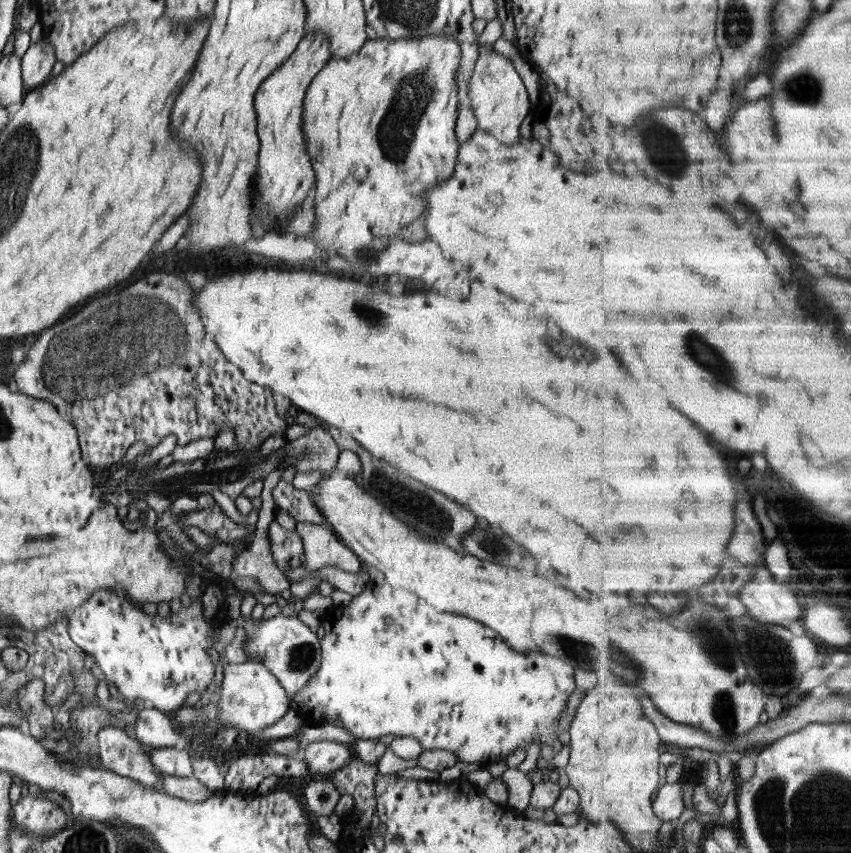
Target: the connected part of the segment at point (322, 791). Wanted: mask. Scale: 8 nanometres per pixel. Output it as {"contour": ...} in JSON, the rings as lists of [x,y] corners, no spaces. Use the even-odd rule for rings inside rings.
{"contour":[[[315,778],[304,790],[306,806],[317,816],[334,816],[334,808],[340,802],[340,798],[340,792],[337,792],[330,780]]]}

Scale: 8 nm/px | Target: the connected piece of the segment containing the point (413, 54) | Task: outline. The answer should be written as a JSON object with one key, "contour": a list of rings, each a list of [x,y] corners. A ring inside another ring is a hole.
{"contour":[[[426,35],[425,37],[422,37],[420,39],[413,39],[413,38],[405,38],[405,39],[369,39],[362,45],[362,48],[360,48],[359,51],[356,51],[354,55],[351,57],[348,57],[347,59],[340,60],[335,59],[334,57],[331,57],[329,61],[324,65],[324,68],[312,79],[312,84],[309,84],[308,90],[306,90],[305,99],[303,102],[303,131],[305,132],[305,147],[307,148],[307,151],[309,152],[309,155],[311,156],[311,161],[313,162],[313,169],[314,174],[316,174],[316,183],[314,183],[314,189],[315,189],[315,198],[314,198],[314,212],[316,212],[316,219],[315,222],[313,222],[314,230],[310,235],[308,235],[309,240],[312,240],[312,242],[317,242],[315,244],[317,251],[317,256],[321,255],[321,257],[327,257],[327,261],[324,259],[323,263],[321,263],[318,273],[324,274],[324,276],[332,276],[332,277],[351,277],[351,276],[342,276],[342,264],[348,260],[348,262],[354,262],[356,264],[356,260],[360,260],[360,252],[368,252],[368,248],[372,248],[372,243],[375,239],[386,239],[388,240],[388,244],[392,244],[392,252],[388,252],[388,256],[397,256],[399,254],[399,247],[401,245],[401,242],[404,241],[404,233],[405,227],[410,225],[411,222],[423,214],[423,210],[426,209],[426,201],[424,201],[423,194],[430,190],[430,188],[434,188],[434,185],[430,183],[430,180],[424,184],[422,182],[422,176],[424,174],[438,174],[438,183],[434,184],[440,184],[442,180],[447,180],[447,178],[452,177],[452,174],[454,174],[455,166],[458,164],[458,158],[459,155],[459,148],[461,147],[461,144],[459,140],[456,138],[455,128],[456,128],[456,121],[457,121],[457,108],[460,103],[460,99],[462,96],[459,96],[457,92],[457,82],[455,81],[455,74],[457,71],[457,68],[459,67],[461,61],[461,48],[460,45],[457,45],[457,40],[454,35]],[[408,174],[416,174],[416,176],[420,176],[418,180],[408,180]]]}

